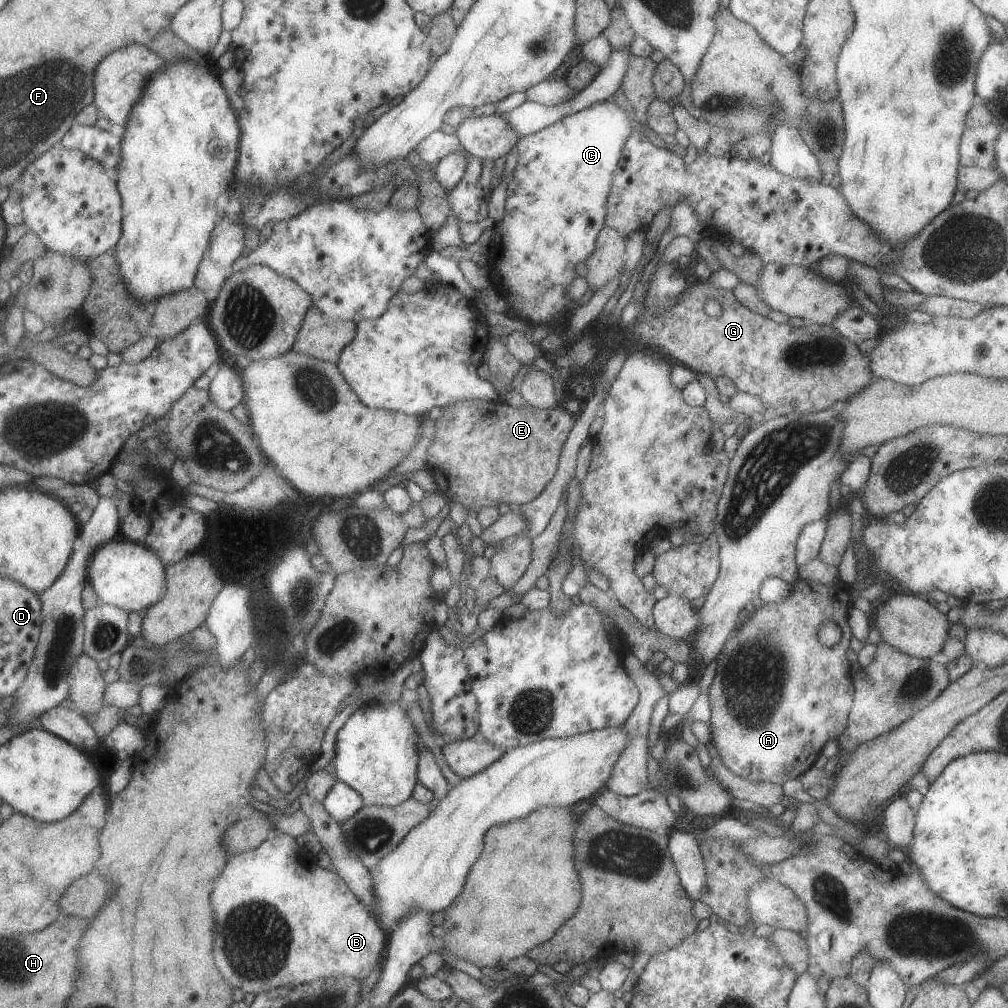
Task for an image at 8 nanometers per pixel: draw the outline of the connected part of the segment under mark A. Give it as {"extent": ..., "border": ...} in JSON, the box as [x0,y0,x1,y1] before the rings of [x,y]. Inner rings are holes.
{"extent":[708,578,855,786],"border":[[[798,578],[783,602],[762,602],[759,609],[750,609],[751,618],[739,625],[715,658],[715,676],[708,690],[712,743],[723,764],[742,779],[754,783],[767,781],[779,786],[786,780],[797,779],[813,765],[822,746],[828,740],[836,740],[847,726],[855,698],[850,662],[845,656],[845,650],[854,645],[847,624],[852,586],[839,578],[830,586]],[[826,622],[833,622],[841,631],[839,640],[830,647],[822,645],[817,636],[818,626]]]}

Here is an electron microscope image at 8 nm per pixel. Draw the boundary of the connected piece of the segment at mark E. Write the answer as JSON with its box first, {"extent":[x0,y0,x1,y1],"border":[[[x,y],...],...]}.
{"extent":[427,400,577,516],"border":[[[466,400],[455,403],[454,405],[444,408],[443,418],[439,420],[439,430],[433,435],[433,440],[427,448],[427,469],[430,470],[435,482],[437,483],[438,490],[446,492],[448,495],[448,502],[443,508],[443,516],[447,516],[449,512],[449,504],[453,500],[458,500],[466,510],[476,509],[478,512],[484,506],[498,506],[501,502],[525,506],[533,502],[554,480],[554,476],[558,473],[558,468],[562,460],[562,452],[566,445],[567,439],[570,437],[571,431],[574,429],[577,421],[577,415],[571,414],[564,408],[551,408],[551,409],[538,409],[533,405],[525,404],[524,407],[513,408],[507,404],[501,404],[500,401],[485,402],[482,400]]]}

